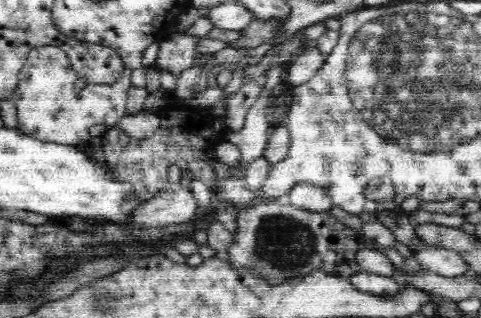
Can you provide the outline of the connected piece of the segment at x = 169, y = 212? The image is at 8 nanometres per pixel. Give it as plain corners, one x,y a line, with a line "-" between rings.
167,182
167,185
153,198
144,201
141,209
137,209
133,213
133,218
129,223
123,223
123,226
135,226
137,228
149,227
165,227
173,223
184,223
187,219
195,218
195,211
199,210
197,202
193,198
190,190
180,183

